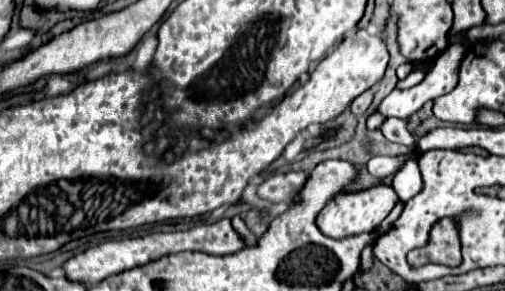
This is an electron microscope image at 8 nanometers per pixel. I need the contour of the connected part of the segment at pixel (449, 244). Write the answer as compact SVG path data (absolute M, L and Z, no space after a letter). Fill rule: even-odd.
M444 218L434 224L430 232L430 242L424 248L418 248L416 252L408 254L408 264L422 266L426 262L458 262L458 236L456 226L450 218Z

